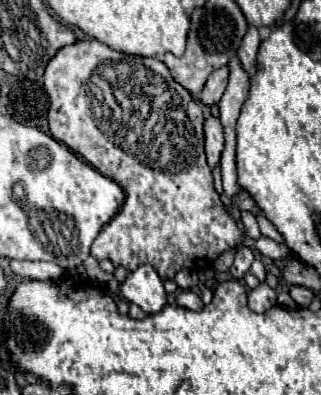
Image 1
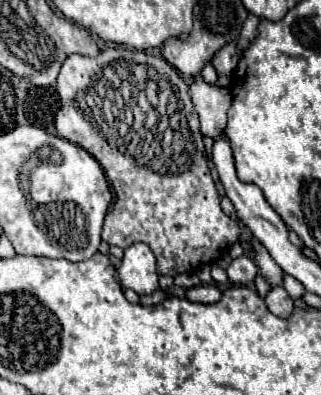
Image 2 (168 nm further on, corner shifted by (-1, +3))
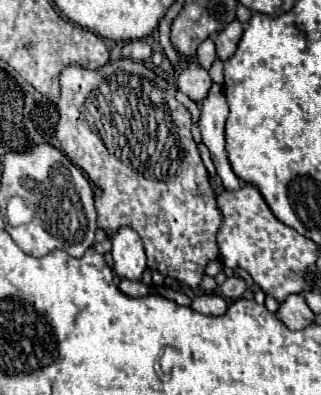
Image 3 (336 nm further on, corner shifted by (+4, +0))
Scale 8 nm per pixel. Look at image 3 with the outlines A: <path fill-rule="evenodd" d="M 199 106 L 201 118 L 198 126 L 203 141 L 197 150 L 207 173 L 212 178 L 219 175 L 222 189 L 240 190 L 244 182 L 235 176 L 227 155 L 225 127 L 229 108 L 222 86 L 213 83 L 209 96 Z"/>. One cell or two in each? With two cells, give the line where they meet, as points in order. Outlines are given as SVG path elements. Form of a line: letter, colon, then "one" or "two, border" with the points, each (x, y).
A: two, border (202, 142), (209, 152), (217, 173)

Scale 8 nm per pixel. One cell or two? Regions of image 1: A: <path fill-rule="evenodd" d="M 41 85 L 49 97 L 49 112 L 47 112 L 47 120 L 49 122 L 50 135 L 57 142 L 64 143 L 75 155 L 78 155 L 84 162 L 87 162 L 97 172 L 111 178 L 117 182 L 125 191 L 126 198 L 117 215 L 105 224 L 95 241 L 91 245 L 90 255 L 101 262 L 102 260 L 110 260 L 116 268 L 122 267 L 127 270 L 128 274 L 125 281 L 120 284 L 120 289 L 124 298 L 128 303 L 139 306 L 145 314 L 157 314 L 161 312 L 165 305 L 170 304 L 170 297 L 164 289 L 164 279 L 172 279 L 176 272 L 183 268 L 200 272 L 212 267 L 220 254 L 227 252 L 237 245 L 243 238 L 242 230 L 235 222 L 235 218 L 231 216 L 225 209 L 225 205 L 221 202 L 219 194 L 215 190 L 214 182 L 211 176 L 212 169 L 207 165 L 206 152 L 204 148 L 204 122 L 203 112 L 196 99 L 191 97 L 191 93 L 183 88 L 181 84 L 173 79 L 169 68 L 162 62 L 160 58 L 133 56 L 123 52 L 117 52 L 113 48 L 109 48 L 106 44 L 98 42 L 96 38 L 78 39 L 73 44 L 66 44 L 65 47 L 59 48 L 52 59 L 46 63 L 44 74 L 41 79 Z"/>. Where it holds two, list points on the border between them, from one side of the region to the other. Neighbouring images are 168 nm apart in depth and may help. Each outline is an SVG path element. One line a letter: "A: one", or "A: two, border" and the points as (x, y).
A: two, border (128, 272), (143, 263), (148, 263), (163, 279)

